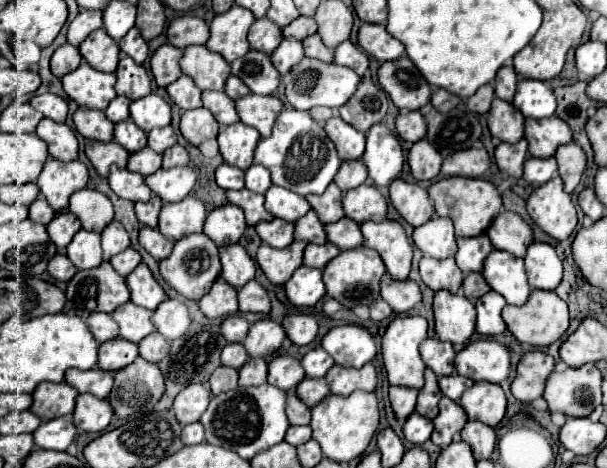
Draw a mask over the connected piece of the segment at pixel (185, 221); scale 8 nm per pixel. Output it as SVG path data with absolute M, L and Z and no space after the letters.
M186 197L178 203L164 203L158 229L166 239L178 241L190 233L202 233L206 215L204 203L196 197Z

